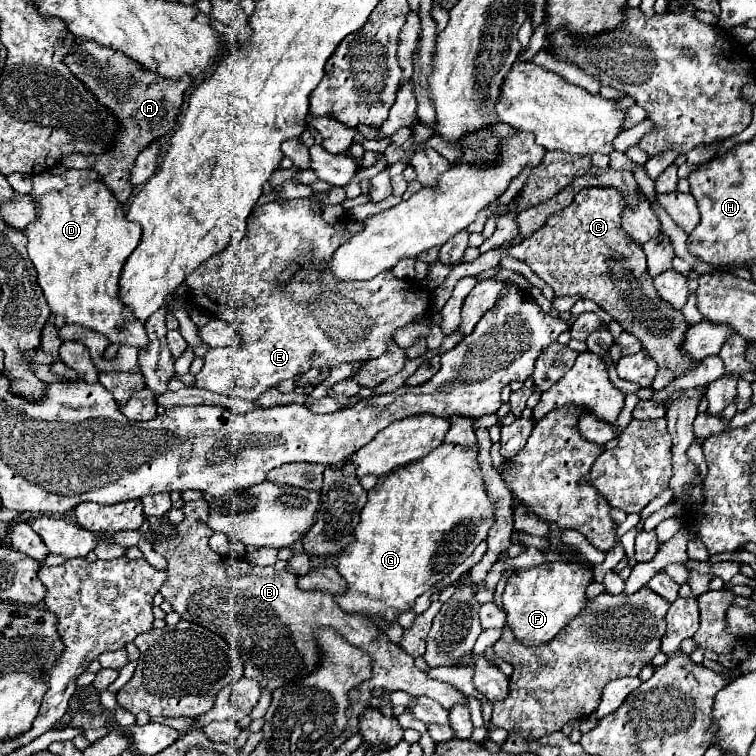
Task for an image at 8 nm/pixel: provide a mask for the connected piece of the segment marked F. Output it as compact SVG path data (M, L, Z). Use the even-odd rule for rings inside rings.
M543 562L531 568L517 568L509 578L503 592L503 608L507 626L519 642L539 646L549 642L573 616L587 604L587 586L593 582L587 568L577 562Z

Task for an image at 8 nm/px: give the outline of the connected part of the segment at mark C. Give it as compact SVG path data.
M583 188L565 210L549 216L545 224L521 244L489 250L469 264L463 262L453 266L447 280L431 294L433 310L439 312L445 306L459 278L481 274L497 266L501 256L507 254L529 264L531 270L547 286L551 286L557 296L579 294L581 298L593 300L607 314L611 314L625 332L637 336L643 342L643 348L657 360L661 368L667 366L675 370L675 374L685 372L687 368L697 364L679 352L687 322L681 312L659 300L653 288L653 278L647 274L643 248L633 240L629 232L623 230L621 218L625 208L627 204L617 188Z

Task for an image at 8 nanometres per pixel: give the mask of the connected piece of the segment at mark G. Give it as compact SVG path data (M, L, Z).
M441 444L427 456L399 466L385 478L379 478L377 486L369 490L367 504L361 510L361 520L353 530L353 544L339 554L339 574L347 582L347 592L333 596L335 602L347 614L363 614L365 618L381 616L385 624L397 622L397 618L411 610L417 596L431 590L433 584L443 580L455 566L469 558L479 542L487 538L493 524L493 502L489 500L477 462L477 446L463 450L455 444Z

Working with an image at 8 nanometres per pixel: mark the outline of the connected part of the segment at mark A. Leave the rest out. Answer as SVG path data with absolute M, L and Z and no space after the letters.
M77 42L77 48L71 56L67 56L65 62L75 76L79 76L81 82L95 94L95 98L111 108L119 120L123 120L123 132L119 134L119 140L115 148L103 156L83 156L83 154L71 154L63 156L61 164L65 168L81 168L81 170L95 170L101 174L101 180L105 186L113 192L113 196L125 204L129 194L133 192L133 186L129 184L129 170L133 168L133 162L141 148L145 144L149 146L159 136L165 136L173 126L175 118L179 114L183 92L189 86L189 78L183 78L179 82L171 82L165 78L159 78L155 72L143 72L135 62L127 60L121 52L113 52L111 48L99 48L99 44L93 42Z

